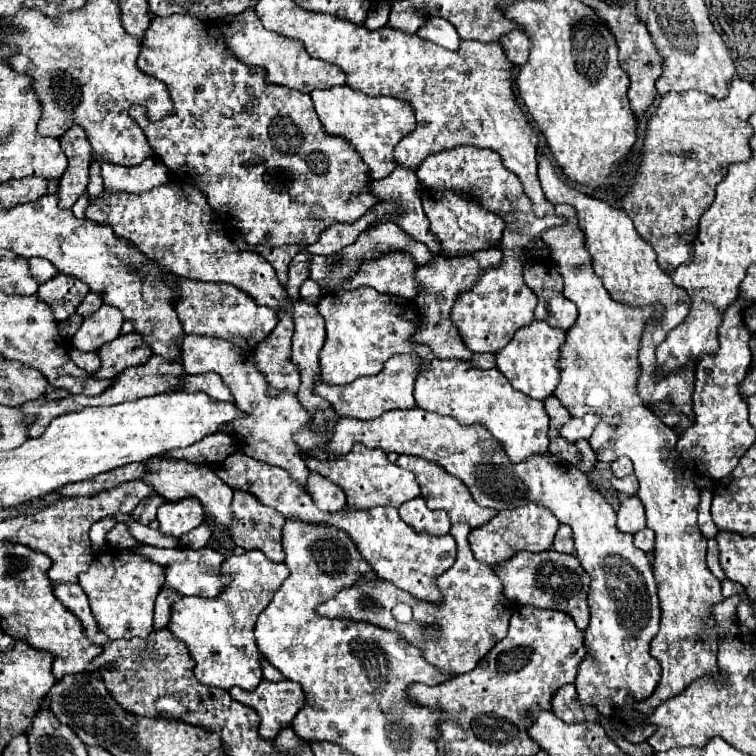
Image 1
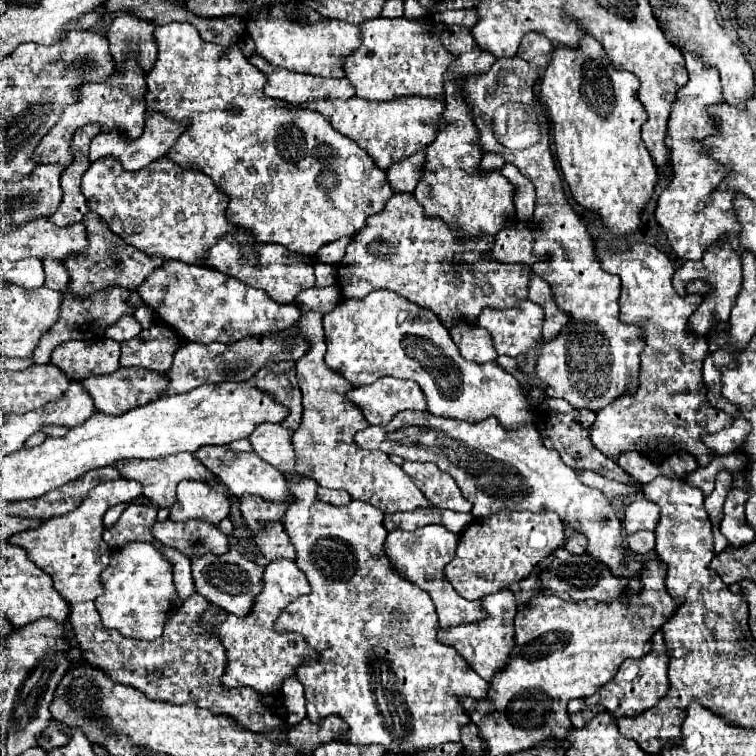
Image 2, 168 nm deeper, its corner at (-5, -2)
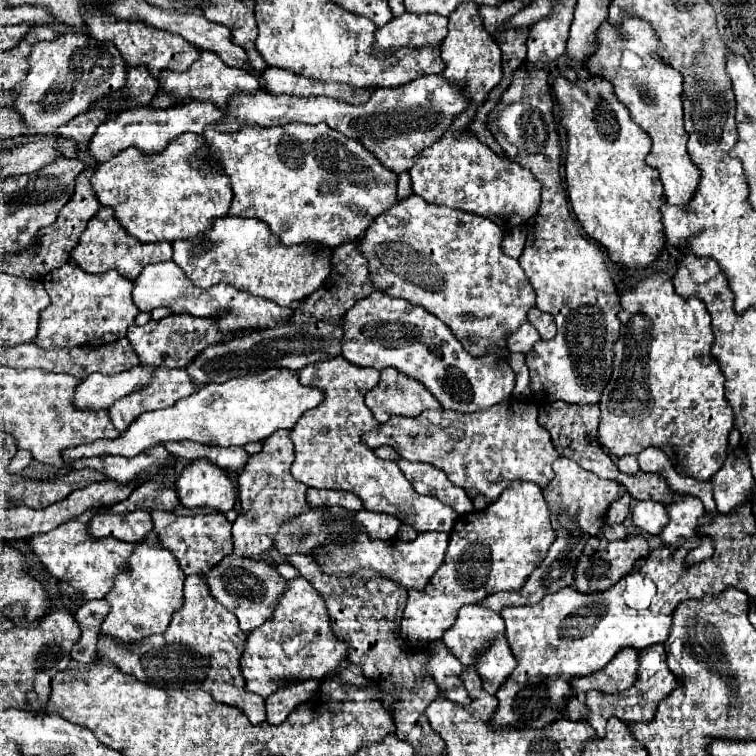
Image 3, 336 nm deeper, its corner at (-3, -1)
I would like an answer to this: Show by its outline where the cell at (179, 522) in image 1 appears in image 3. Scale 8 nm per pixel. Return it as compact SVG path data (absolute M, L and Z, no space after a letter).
M197 459L183 467L177 481L181 505L187 509L213 507L227 513L235 505L235 485L229 475L209 459Z

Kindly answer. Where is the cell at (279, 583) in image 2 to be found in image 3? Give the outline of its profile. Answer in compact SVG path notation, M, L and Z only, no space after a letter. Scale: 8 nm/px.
M303 577L289 581L287 591L279 597L273 619L247 635L247 647L241 657L245 689L261 697L273 695L277 689L331 675L343 659L347 659L349 643L337 637L331 627L323 597Z

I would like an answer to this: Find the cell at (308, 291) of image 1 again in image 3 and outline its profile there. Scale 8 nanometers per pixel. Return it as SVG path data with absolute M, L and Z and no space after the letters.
M231 215L217 217L205 235L175 241L173 261L183 269L195 287L207 289L217 283L227 283L283 307L317 291L331 273L331 257L319 243L285 247L281 239L271 233L267 223Z

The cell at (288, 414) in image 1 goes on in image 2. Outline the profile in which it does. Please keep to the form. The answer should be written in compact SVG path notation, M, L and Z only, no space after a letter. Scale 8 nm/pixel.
M265 422L265 424L259 424L253 434L249 436L251 440L251 446L253 446L253 452L269 462L271 466L275 466L285 478L293 480L291 484L291 492L293 496L297 498L285 512L283 516L283 526L285 526L285 532L289 534L289 540L291 544L295 546L295 564L299 566L301 572L305 572L307 580L309 580L309 586L311 586L311 592L309 594L303 594L299 598L295 598L281 614L279 618L275 620L275 630L277 632L297 632L305 638L305 642L317 652L317 658L307 658L301 666L297 666L295 670L295 676L297 680L303 684L305 688L305 698L307 698L307 718L311 722L321 722L325 720L327 716L335 714L339 716L345 724L347 724L347 730L341 734L341 742L345 744L357 744L357 746L371 746L371 744L377 744L377 746L383 746L387 752L391 754L415 754L415 752L423 752L423 750L429 750L429 748L435 748L439 744L445 744L445 742L461 742L461 728L465 724L469 724L471 720L467 718L465 710L461 708L459 704L459 696L471 696L471 698L481 698L485 696L489 684L477 676L477 672L473 672L473 668L449 646L443 646L437 642L437 614L433 612L433 602L429 600L429 594L421 588L415 588L415 584L409 584L409 580L405 580L403 576L397 576L397 572L393 572L389 568L389 560L385 560L385 554L383 554L383 542L385 542L385 526L383 526L383 512L371 504L365 504L365 502L357 502L353 500L351 504L347 506L315 506L317 502L317 484L315 480L311 480L309 476L303 476L303 474L297 474L295 466L297 466L297 456L295 456L295 450L293 450L293 444L291 444L291 436L293 436L293 430L289 428L283 428L281 424L271 424L271 422Z

